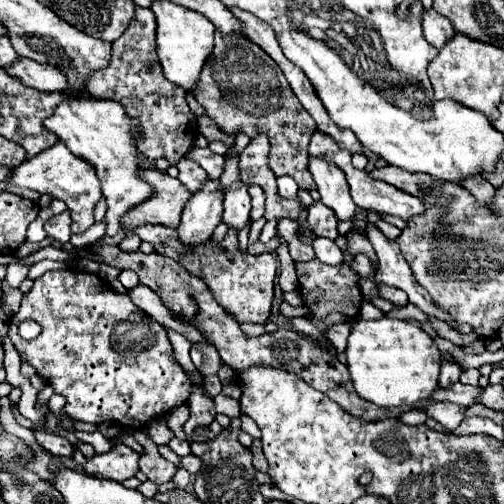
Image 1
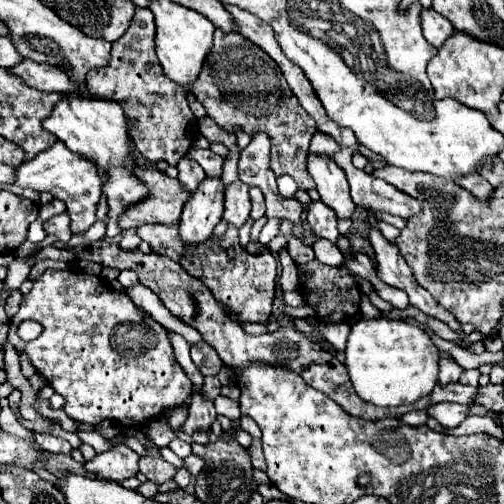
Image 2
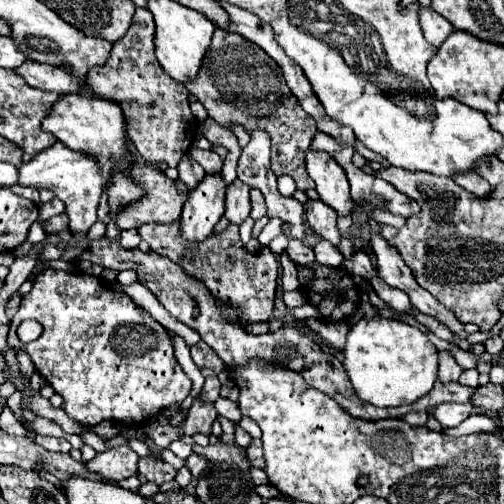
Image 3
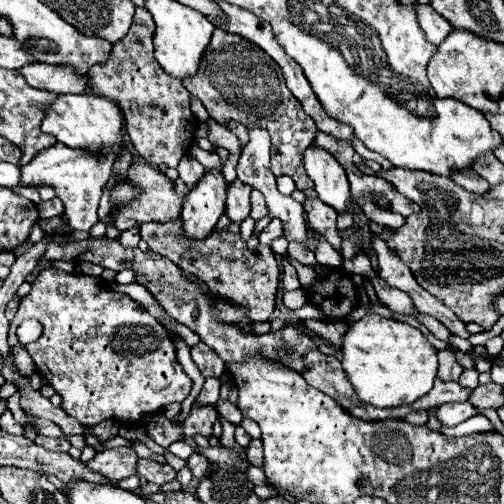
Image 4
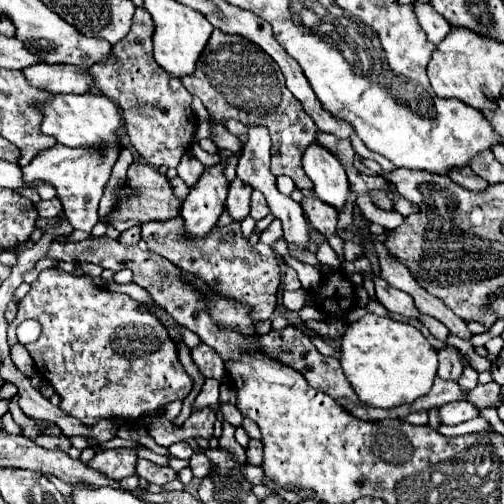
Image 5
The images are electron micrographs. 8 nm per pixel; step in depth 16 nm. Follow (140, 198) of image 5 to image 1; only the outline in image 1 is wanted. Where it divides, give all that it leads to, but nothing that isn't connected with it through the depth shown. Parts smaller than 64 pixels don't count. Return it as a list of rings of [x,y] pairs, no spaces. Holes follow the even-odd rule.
[[[140,168],[140,178],[152,186],[152,196],[124,214],[120,220],[122,228],[138,228],[144,224],[164,224],[178,226],[180,214],[186,200],[192,196],[178,178],[170,178],[166,172],[156,168]]]

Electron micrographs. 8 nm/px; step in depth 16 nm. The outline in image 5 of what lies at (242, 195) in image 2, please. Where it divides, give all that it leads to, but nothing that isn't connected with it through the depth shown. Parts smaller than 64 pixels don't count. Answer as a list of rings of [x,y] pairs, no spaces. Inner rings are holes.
[[[238,176],[230,182],[226,208],[230,210],[230,214],[236,222],[240,222],[244,216],[248,216],[248,212],[250,212],[250,194],[252,194],[252,186],[242,182]]]

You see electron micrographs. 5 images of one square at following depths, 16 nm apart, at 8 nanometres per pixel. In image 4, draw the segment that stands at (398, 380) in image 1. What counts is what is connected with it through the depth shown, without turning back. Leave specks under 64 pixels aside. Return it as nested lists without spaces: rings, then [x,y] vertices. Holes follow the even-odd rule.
[[[366,314],[358,322],[352,322],[344,334],[342,368],[362,402],[392,408],[412,404],[430,392],[436,380],[438,356],[436,348],[418,328],[378,314]]]

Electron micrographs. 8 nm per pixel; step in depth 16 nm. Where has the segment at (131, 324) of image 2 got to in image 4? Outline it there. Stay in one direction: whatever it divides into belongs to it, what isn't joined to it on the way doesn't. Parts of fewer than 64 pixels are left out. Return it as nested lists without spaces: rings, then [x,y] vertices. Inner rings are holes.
[[[56,268],[42,270],[32,282],[32,290],[20,300],[16,318],[8,330],[10,346],[20,344],[16,328],[26,318],[36,318],[42,324],[42,334],[36,342],[24,344],[24,348],[32,356],[36,370],[46,378],[56,394],[62,396],[60,408],[68,416],[78,418],[84,426],[94,426],[106,418],[138,424],[146,416],[160,412],[164,406],[182,402],[192,390],[192,380],[176,360],[176,346],[168,330],[130,296],[106,290],[96,284],[92,276],[74,276]]]

